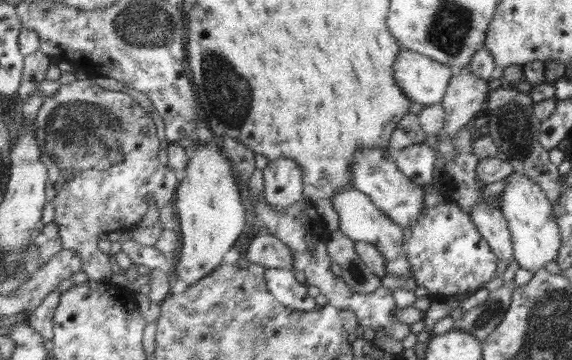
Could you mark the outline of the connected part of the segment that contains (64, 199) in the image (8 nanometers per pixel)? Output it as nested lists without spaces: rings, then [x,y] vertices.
[[[81,74],[78,75],[78,80],[67,85],[62,85],[55,94],[44,98],[44,102],[38,111],[38,117],[35,120],[35,124],[38,144],[39,147],[42,148],[42,160],[43,163],[46,163],[50,172],[50,183],[47,187],[47,195],[48,201],[54,205],[55,217],[53,221],[60,229],[60,241],[62,242],[62,247],[80,251],[83,260],[81,270],[83,270],[91,280],[99,282],[108,281],[109,277],[111,277],[113,273],[118,273],[119,270],[115,266],[112,257],[101,252],[101,249],[97,246],[100,238],[113,230],[120,231],[128,228],[129,225],[135,226],[136,223],[139,223],[139,221],[147,215],[149,206],[152,203],[158,209],[163,209],[169,202],[173,203],[179,189],[180,183],[177,181],[177,177],[175,177],[175,170],[168,165],[163,165],[163,163],[159,161],[159,157],[157,157],[159,151],[161,151],[161,148],[164,146],[164,143],[159,140],[159,135],[157,135],[157,125],[155,125],[155,121],[151,119],[149,113],[147,113],[137,101],[134,101],[129,93],[103,89],[101,85],[93,83],[91,77],[83,76]]]

